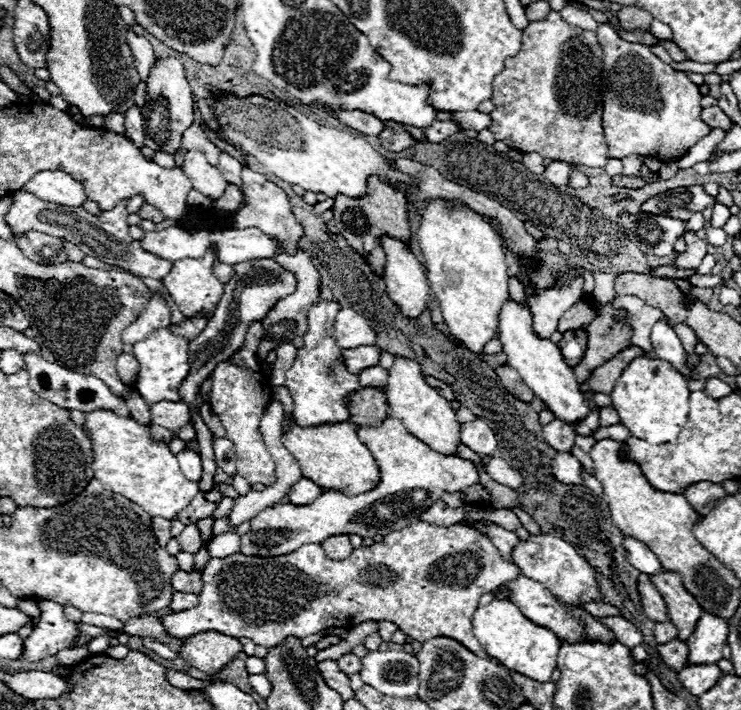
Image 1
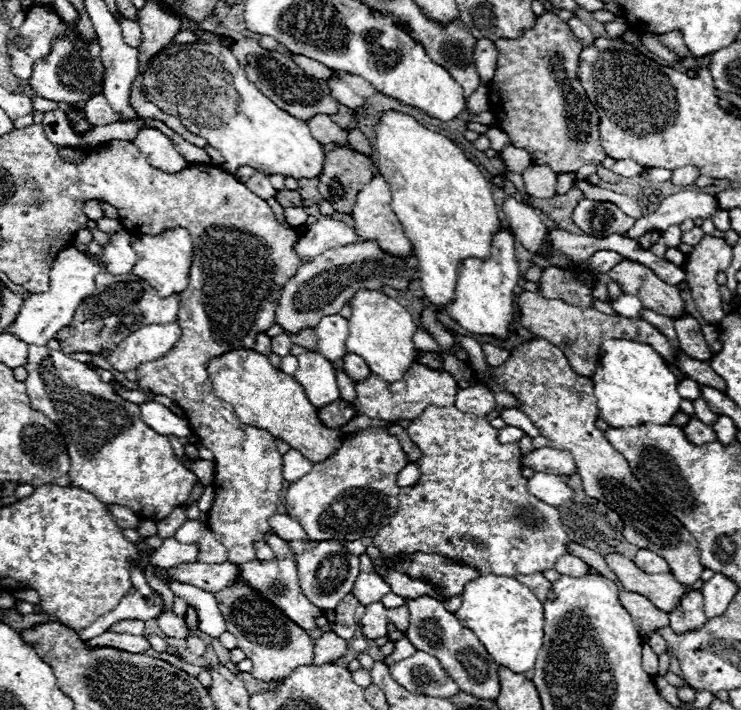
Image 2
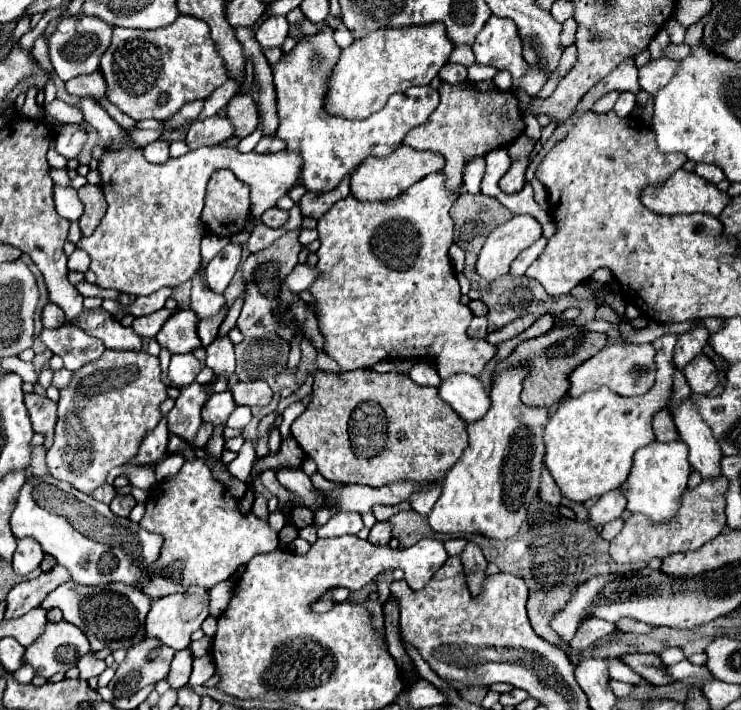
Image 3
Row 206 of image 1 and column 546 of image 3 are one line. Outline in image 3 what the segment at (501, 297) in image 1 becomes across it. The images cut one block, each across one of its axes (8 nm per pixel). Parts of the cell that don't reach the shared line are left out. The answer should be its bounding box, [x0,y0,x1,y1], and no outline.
[544,334,678,502]

